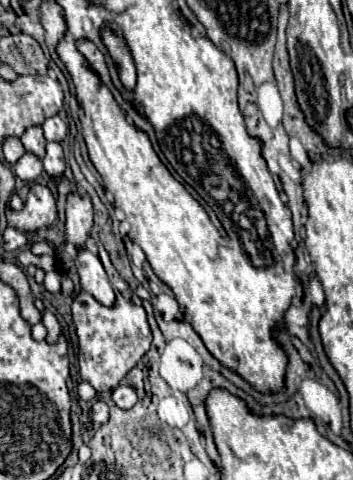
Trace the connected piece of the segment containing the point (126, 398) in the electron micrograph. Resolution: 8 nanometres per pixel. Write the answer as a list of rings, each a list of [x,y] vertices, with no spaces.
[[[120,383],[120,385],[112,391],[112,399],[114,399],[114,403],[116,403],[120,409],[130,409],[130,407],[134,407],[134,403],[138,401],[136,391],[134,391],[130,385],[126,385],[126,383]]]

